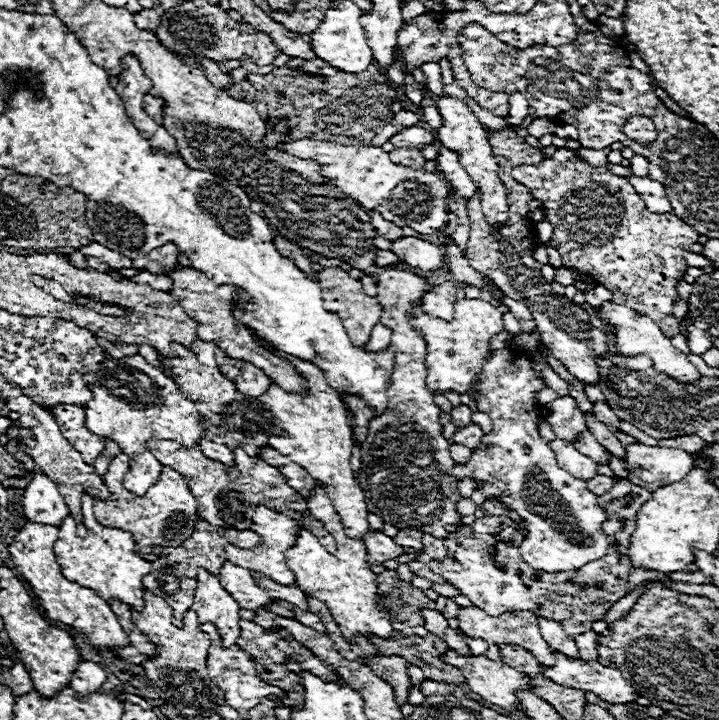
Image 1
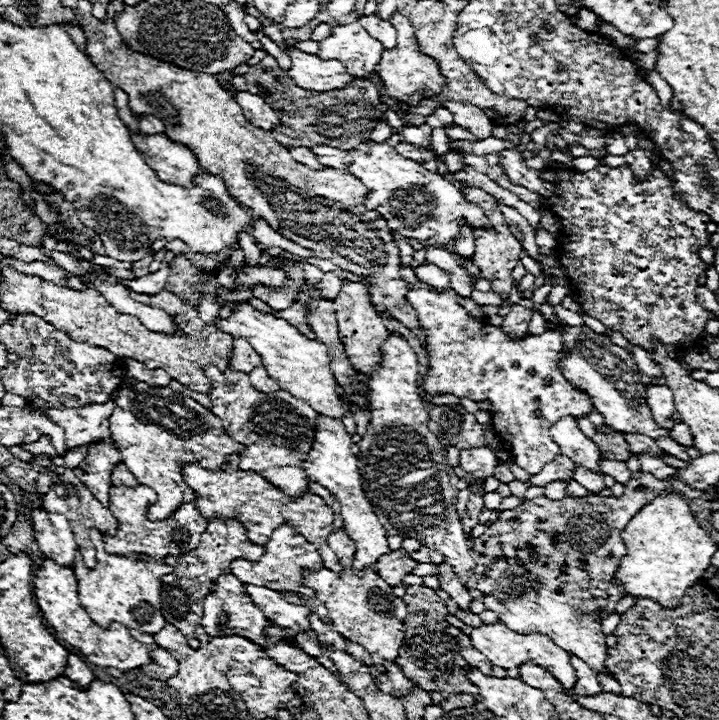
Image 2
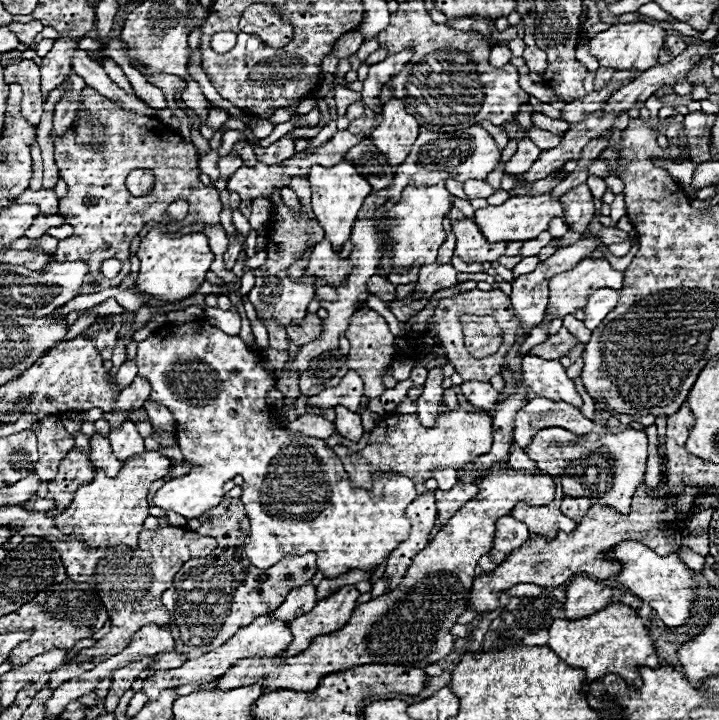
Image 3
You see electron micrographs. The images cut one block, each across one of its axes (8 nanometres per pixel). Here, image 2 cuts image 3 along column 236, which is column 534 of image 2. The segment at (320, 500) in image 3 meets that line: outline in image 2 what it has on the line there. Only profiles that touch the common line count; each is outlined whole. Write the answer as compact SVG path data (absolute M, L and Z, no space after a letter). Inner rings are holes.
M418 288L418 290L408 290L408 294L406 294L406 302L416 310L416 316L418 316L418 322L420 322L420 326L422 326L422 330L424 330L424 334L426 334L426 344L422 346L424 350L426 350L426 358L428 358L428 370L426 370L426 375L423 378L422 387L427 394L435 395L435 394L454 394L454 396L458 396L458 398L470 398L470 400L474 400L474 402L482 402L482 400L488 400L490 404L492 404L492 408L488 410L488 414L490 414L490 418L492 418L492 426L494 426L494 432L502 432L500 434L500 438L503 441L508 442L510 446L508 446L508 452L512 454L512 458L514 458L514 464L516 466L520 466L520 468L524 468L528 474L538 474L540 472L540 468L544 466L544 464L548 464L556 454L560 454L560 448L558 448L558 444L550 438L550 426L556 422L556 420L560 420L560 416L576 416L576 418L580 418L582 414L590 414L590 396L586 396L586 394L582 394L582 392L576 392L576 390L572 390L574 386L562 376L562 372L560 372L560 368L558 368L558 356L560 356L560 352L562 352L562 330L560 328L556 328L556 330L546 330L542 336L528 336L528 338L524 338L524 340L512 340L512 338L508 338L504 332L502 332L502 328L498 328L498 326L492 326L490 322L480 322L480 320L476 320L476 318L472 318L460 304L457 302L458 295L454 290L446 290L446 292L442 292L442 294L438 294L436 290L424 290L424 288Z

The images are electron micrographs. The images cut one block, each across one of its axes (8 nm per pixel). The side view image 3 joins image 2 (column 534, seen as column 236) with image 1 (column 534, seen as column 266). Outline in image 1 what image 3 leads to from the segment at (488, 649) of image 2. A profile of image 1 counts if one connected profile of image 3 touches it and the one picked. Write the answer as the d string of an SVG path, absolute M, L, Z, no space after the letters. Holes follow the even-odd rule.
M466 606L458 610L458 626L464 632L464 636L468 638L482 638L490 644L520 644L522 648L528 648L528 652L532 652L532 656L536 656L536 660L540 660L540 664L544 666L552 666L554 664L554 654L550 650L550 646L546 644L546 640L540 634L538 628L538 618L534 612L504 612L500 616L488 616L484 610L476 608L476 606Z

